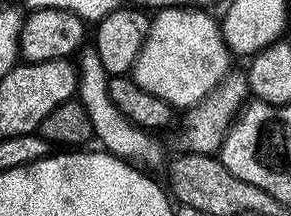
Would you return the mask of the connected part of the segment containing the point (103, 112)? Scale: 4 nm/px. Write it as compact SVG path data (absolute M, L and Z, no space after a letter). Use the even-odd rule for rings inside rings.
M85 44L84 48L79 50L78 56L74 61L76 74L80 82L76 88L76 97L82 107L86 107L86 115L90 115L90 123L95 140L101 141L103 148L111 153L113 157L121 157L122 160L135 163L148 171L156 171L160 164L163 166L164 149L155 141L153 134L147 129L139 129L110 99L110 89L108 87L108 72L106 67L102 67L102 59L98 59L98 51L95 44Z

